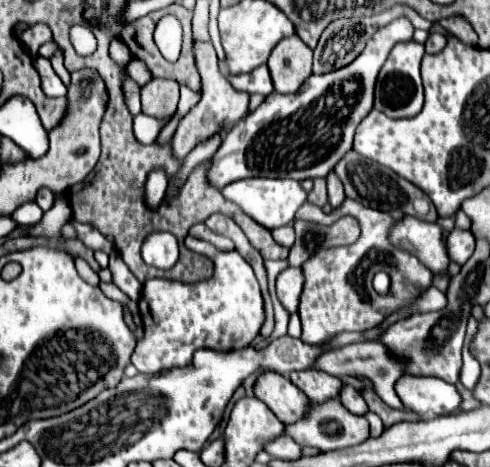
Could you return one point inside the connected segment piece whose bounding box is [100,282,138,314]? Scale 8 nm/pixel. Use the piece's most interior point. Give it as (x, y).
(110, 290)

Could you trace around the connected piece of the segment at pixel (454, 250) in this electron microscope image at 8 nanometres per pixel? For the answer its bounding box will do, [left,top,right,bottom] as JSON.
[446,228,474,264]

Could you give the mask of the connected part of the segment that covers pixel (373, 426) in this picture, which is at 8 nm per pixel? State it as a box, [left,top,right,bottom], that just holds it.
[365,411,385,437]

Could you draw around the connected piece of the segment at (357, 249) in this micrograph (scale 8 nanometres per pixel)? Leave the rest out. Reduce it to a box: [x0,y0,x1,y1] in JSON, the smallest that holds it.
[296,198,432,344]

